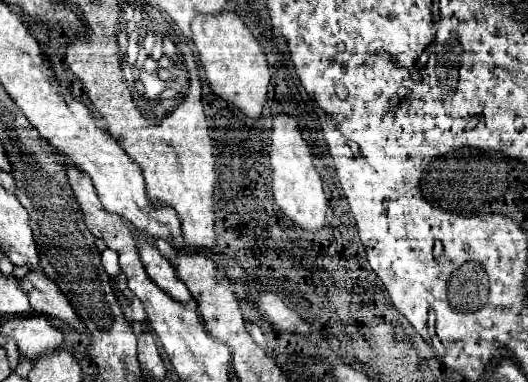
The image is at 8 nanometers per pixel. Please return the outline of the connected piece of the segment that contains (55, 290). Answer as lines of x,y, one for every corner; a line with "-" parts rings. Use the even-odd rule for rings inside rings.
29,271
21,279
21,287
29,291
29,301
35,313
57,317
67,325
73,325
79,333
85,333
83,321
75,315
75,309
59,291
59,287
43,273
43,271

